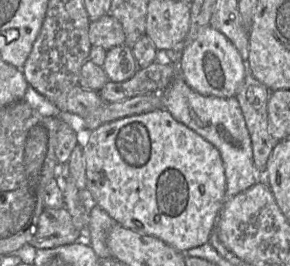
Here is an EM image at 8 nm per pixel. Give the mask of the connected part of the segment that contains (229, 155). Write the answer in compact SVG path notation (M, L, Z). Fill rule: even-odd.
M179 75L160 93L160 96L162 108L219 151L226 177L225 201L249 189L262 179L262 173L254 165L251 138L235 97L221 98L201 95L189 87Z

